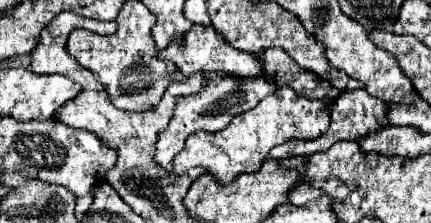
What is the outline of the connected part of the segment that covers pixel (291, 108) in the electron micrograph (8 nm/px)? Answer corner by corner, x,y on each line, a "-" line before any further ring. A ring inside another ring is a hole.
278,88
274,94
264,98
256,108
238,114
224,130
212,134
208,132
190,134
184,150
172,162
174,172
184,174
194,166
202,166
222,184
228,184
240,172
256,172
274,146
280,146
292,138
312,140
322,136
330,126
332,106
334,100
310,100
294,94
290,88

